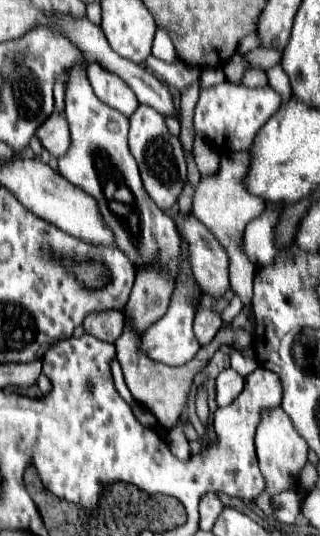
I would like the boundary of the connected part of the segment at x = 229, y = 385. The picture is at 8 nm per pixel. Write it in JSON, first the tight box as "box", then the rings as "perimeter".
{"box":[217,370,245,406],"perimeter":[[[223,370],[217,376],[217,406],[229,406],[243,390],[243,382],[245,378],[241,374],[237,374],[235,370]]]}

